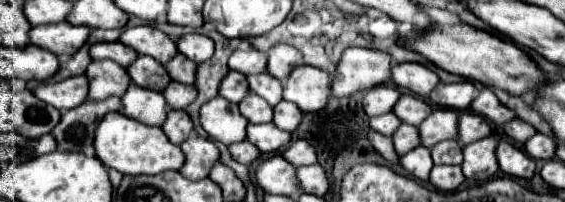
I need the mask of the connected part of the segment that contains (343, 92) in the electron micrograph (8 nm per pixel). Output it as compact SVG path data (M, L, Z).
M348 47L332 77L332 95L348 97L356 91L384 85L392 79L392 57L384 51Z

